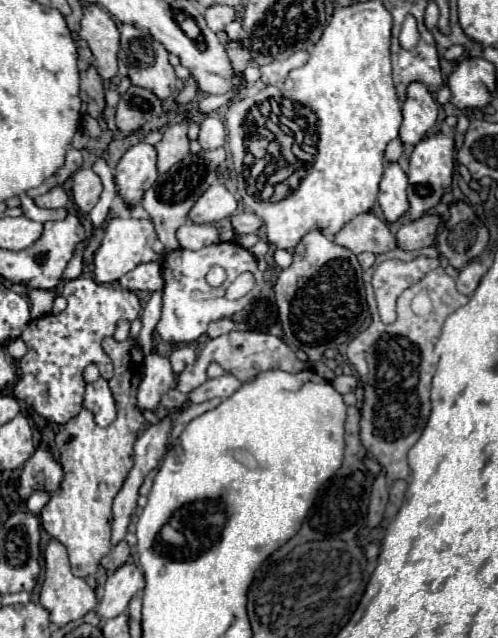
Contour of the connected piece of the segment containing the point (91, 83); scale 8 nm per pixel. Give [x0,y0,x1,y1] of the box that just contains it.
[79,65,105,119]

